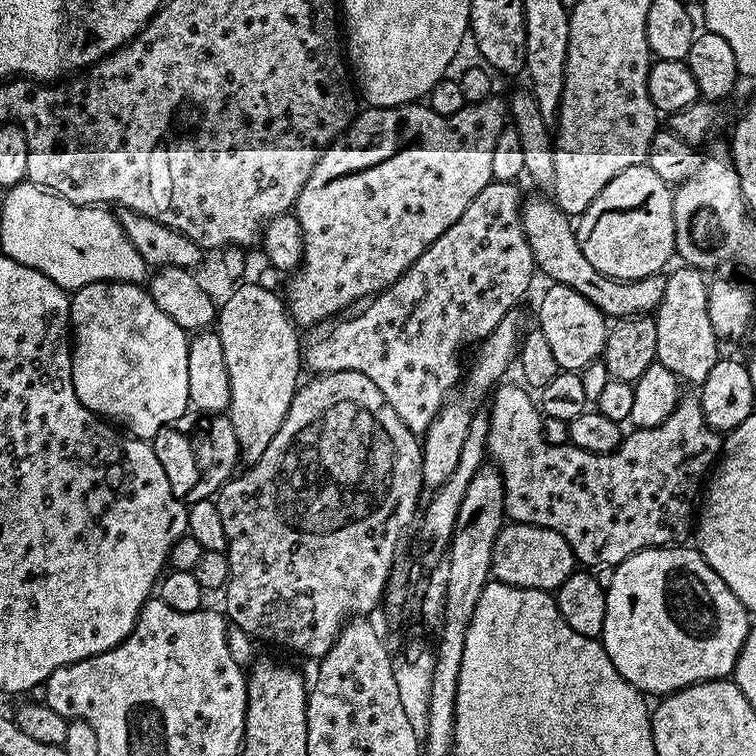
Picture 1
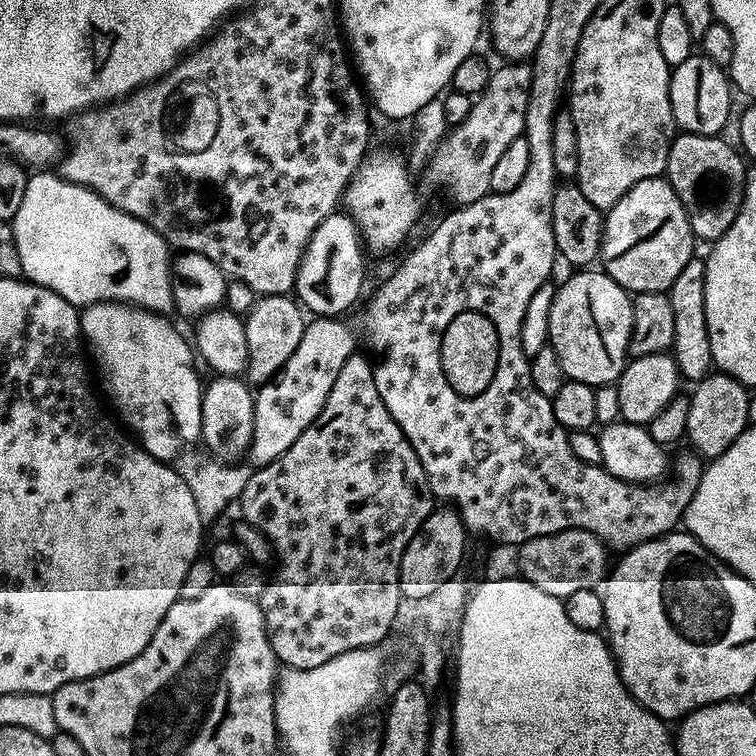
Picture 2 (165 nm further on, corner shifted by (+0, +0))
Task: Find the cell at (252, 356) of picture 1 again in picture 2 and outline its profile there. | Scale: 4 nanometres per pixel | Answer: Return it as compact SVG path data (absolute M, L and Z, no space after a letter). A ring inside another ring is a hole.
M291 295L260 296L257 299L256 305L250 309L244 320L246 346L248 347L246 380L249 385L266 384L275 377L290 358L290 354L298 350L298 342L302 342L305 323L305 313Z

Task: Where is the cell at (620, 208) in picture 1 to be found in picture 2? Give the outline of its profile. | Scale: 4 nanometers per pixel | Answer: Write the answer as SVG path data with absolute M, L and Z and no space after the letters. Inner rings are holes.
M655 176L630 186L630 190L626 190L626 194L618 198L616 205L607 209L598 260L604 273L614 278L614 282L618 282L618 286L622 286L629 294L668 292L674 278L682 274L682 266L694 259L692 244L694 245L692 227L678 194L667 179Z

